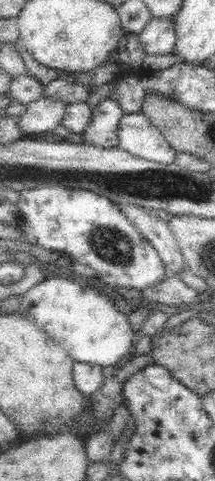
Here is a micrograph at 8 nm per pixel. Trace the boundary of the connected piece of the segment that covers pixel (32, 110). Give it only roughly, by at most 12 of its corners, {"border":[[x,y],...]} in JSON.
{"border":[[40,97],[16,118],[22,134],[52,131],[68,104]]}

